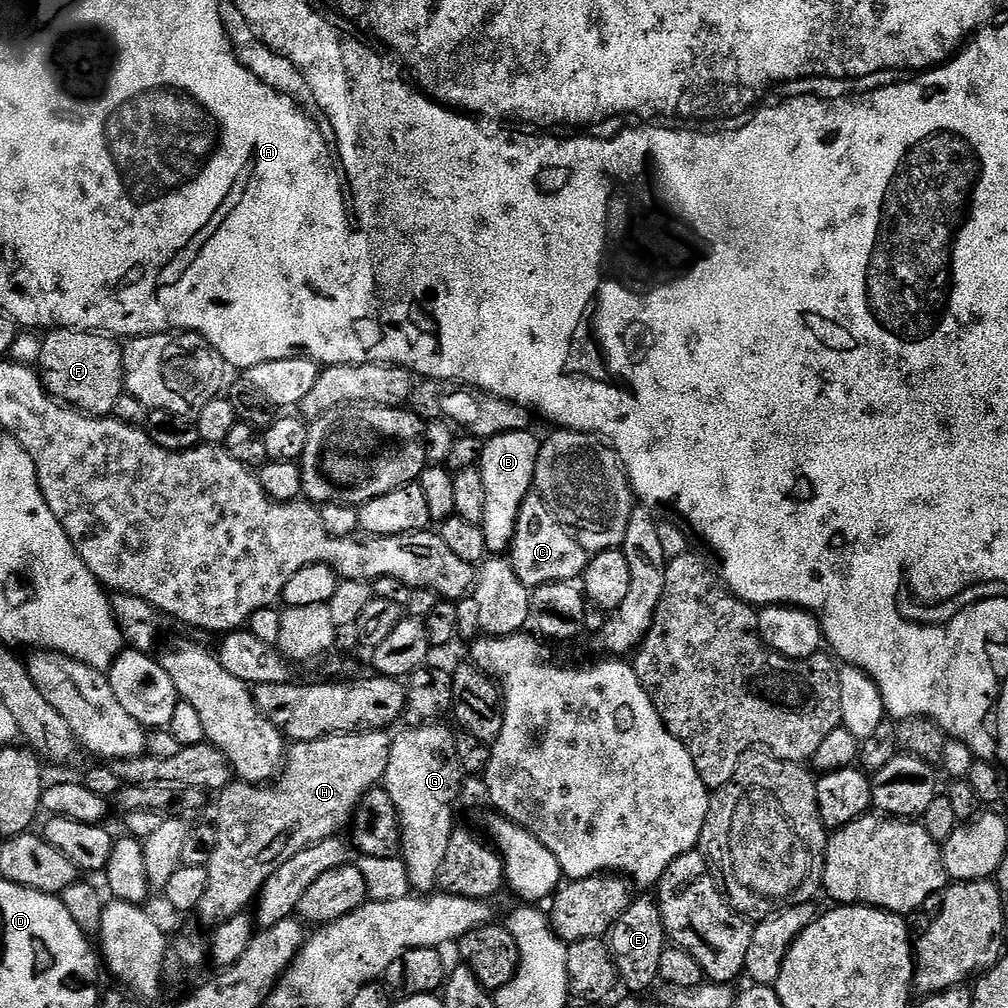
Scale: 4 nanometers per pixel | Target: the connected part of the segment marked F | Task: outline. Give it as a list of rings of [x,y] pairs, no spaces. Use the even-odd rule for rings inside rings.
[[[54,328],[45,336],[48,337],[45,338],[44,345],[39,345],[38,348],[38,371],[49,394],[90,416],[111,417],[116,411],[118,398],[126,392],[123,347],[111,335],[103,332],[79,332],[77,328]]]

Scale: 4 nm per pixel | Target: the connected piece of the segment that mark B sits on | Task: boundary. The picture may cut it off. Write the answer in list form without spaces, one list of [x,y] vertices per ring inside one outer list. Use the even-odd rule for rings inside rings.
[[[531,431],[507,432],[491,437],[484,445],[478,467],[486,486],[486,510],[482,527],[486,534],[489,553],[504,554],[512,547],[516,523],[522,502],[533,491],[536,483],[536,463],[541,441],[532,437]]]

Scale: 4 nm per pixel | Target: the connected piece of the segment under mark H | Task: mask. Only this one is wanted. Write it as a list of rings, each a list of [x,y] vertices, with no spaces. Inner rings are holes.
[[[381,730],[301,740],[287,749],[283,773],[271,786],[233,782],[219,793],[220,833],[216,836],[212,857],[206,861],[208,885],[196,907],[202,923],[215,926],[240,912],[248,912],[278,866],[290,862],[290,858],[302,854],[302,850],[333,839],[339,828],[349,827],[365,794],[383,781],[386,768],[390,766],[393,737],[388,735],[387,731]]]

